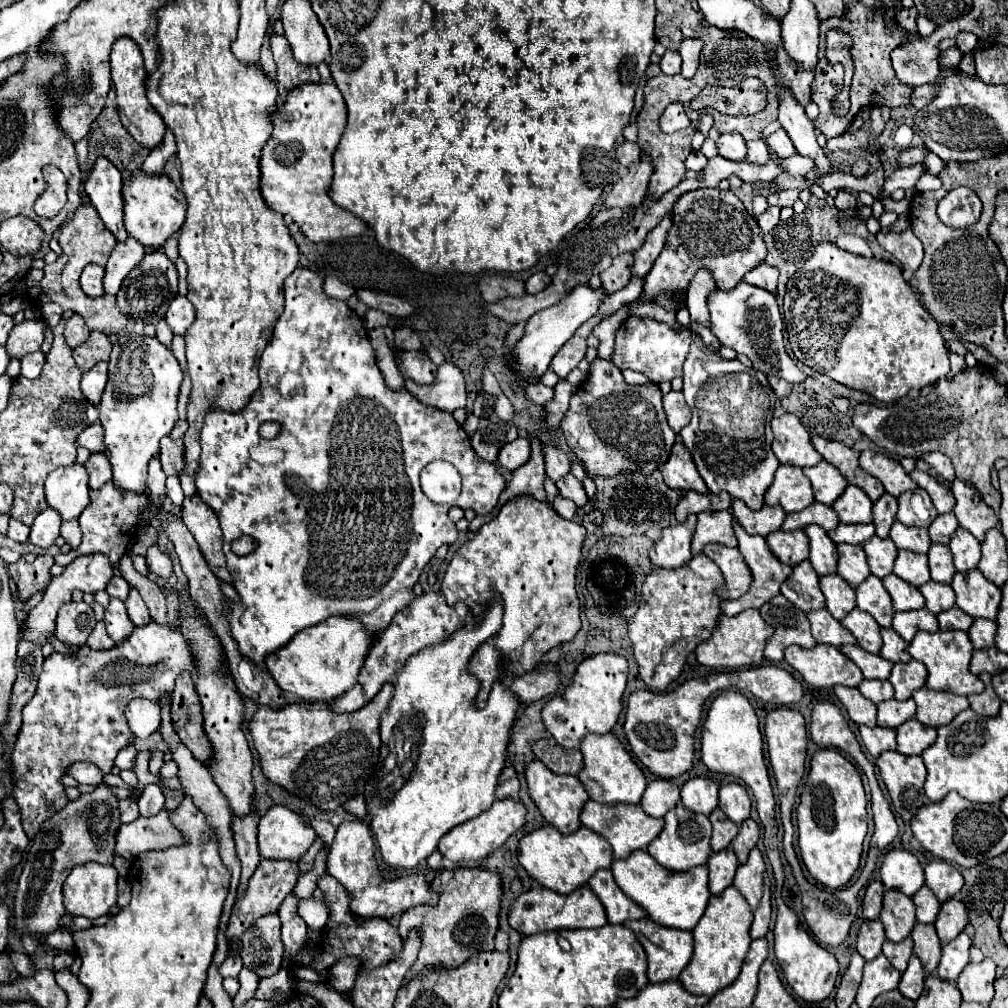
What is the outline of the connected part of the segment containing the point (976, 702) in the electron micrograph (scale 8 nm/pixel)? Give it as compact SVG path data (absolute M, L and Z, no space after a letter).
M980 674L980 678L986 684L986 688L984 688L982 694L968 696L970 708L974 712L978 712L980 716L996 716L996 714L1000 714L1000 698L996 696L996 692L992 688L992 676L990 674Z

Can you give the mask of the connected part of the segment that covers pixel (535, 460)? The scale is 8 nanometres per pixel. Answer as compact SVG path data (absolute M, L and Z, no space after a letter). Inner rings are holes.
M530 434L532 440L532 456L530 460L520 466L518 470L514 470L512 480L508 482L508 498L520 496L520 494L532 494L536 496L536 500L546 500L546 492L544 492L544 458L542 458L542 438L538 438L536 434Z

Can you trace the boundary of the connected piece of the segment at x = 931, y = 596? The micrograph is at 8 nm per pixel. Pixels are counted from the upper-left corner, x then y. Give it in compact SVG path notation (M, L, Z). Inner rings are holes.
M926 582L920 586L922 596L926 598L926 608L934 614L940 614L944 610L950 610L954 606L954 592L950 584L940 584L940 582Z

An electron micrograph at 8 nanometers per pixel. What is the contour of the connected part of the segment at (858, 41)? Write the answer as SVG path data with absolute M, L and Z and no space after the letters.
M852 2L850 8L848 8L848 14L841 18L829 18L823 20L820 24L820 38L824 38L826 33L830 29L840 28L850 36L852 36L852 48L850 48L850 56L854 60L854 66L856 66L856 72L854 72L854 78L852 78L852 90L850 90L850 100L852 100L852 108L850 112L844 116L844 118L838 118L834 116L834 112L830 110L830 100L828 100L828 106L824 106L824 96L812 96L812 100L820 106L820 116L814 120L814 126L826 136L826 138L834 138L834 136L842 136L854 116L858 114L860 106L900 106L900 104L908 104L908 96L912 92L910 86L900 86L896 76L894 76L894 70L892 70L892 63L890 59L890 53L898 44L900 40L904 38L906 30L902 28L888 28L882 20L882 10L878 14L872 12L872 8L866 8L862 2Z

